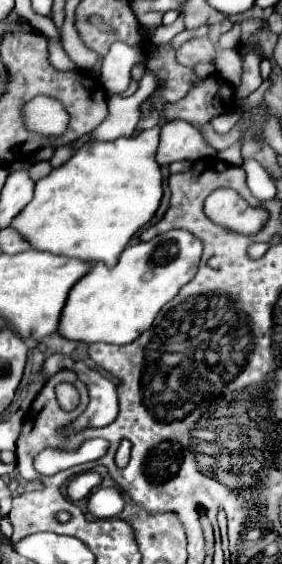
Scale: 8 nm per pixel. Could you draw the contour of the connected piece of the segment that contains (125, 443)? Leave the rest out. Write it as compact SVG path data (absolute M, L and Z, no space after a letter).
M122 439L120 441L120 447L116 451L116 465L118 467L126 467L128 465L128 461L130 461L130 449L132 449L130 441L128 439Z

